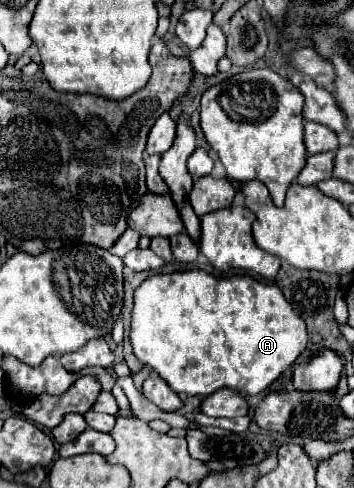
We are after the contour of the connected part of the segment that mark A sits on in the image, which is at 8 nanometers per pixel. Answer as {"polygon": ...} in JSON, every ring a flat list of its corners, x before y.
{"polygon":[[182,270,182,272,172,272,172,274,154,274,150,278,146,278,140,288,134,292,134,310,132,310,132,332,130,332,130,340,132,340,132,348,134,354,140,362,152,366,166,382,168,386,176,392,176,394,190,394,190,396,208,396,220,388,232,388,236,392,240,392,242,396,256,396,262,390,266,390,284,370,288,370,296,358,304,352,306,342,308,342,308,334,306,334,306,324,304,320,292,310,292,306,286,302,284,294,280,292,280,288,276,284,262,284,256,282,252,276,248,274,234,274,228,278,216,278,204,270]]}

